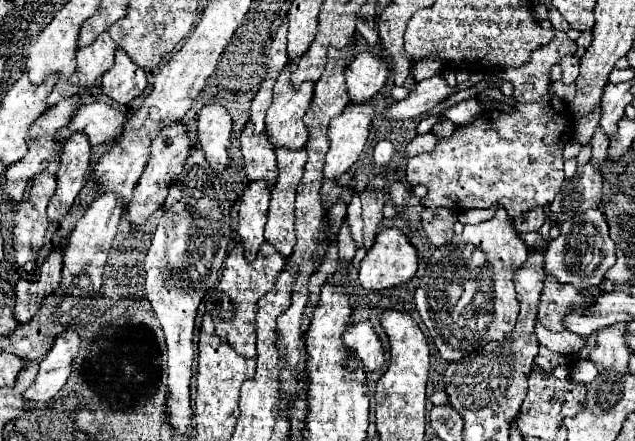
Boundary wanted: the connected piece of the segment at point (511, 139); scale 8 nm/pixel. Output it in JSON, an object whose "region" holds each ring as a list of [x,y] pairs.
{"region":[[[555,30],[555,38],[535,50],[525,66],[519,68],[507,68],[498,74],[495,81],[490,82],[490,87],[498,88],[501,82],[511,82],[515,92],[515,106],[513,112],[497,112],[497,110],[485,110],[477,120],[473,120],[469,126],[457,126],[453,136],[449,140],[439,140],[433,152],[419,154],[409,158],[407,162],[407,182],[411,186],[423,184],[427,188],[427,196],[421,198],[421,204],[425,208],[451,208],[451,210],[469,210],[469,208],[491,208],[495,204],[503,206],[509,214],[509,218],[517,218],[519,214],[525,214],[527,210],[535,206],[549,204],[561,190],[561,182],[565,180],[563,174],[563,146],[573,136],[573,114],[569,106],[563,106],[565,102],[553,94],[549,94],[551,88],[551,68],[563,58],[573,56],[577,52],[577,44],[569,40],[569,36],[561,30]]]}

